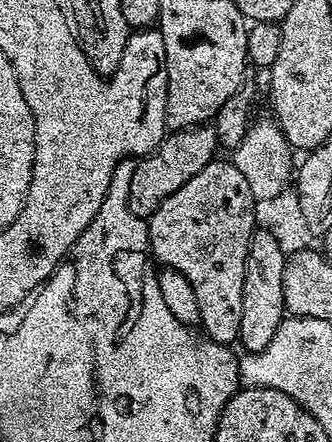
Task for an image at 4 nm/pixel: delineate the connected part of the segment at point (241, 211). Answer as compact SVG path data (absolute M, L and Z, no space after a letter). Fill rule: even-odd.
M215 159L209 162L201 172L196 173L190 178L177 192L172 193L155 210L152 216L147 220L148 224L148 242L150 255L160 267L169 267L178 273L182 273L182 277L186 277L186 281L190 281L194 293L198 297L198 313L200 314L199 326L204 327L203 334L211 339L214 343L223 343L232 345L239 340L240 330L242 329L242 285L246 281L246 257L249 253L250 237L256 230L255 221L255 197L250 190L250 186L241 171L234 165L231 160Z

